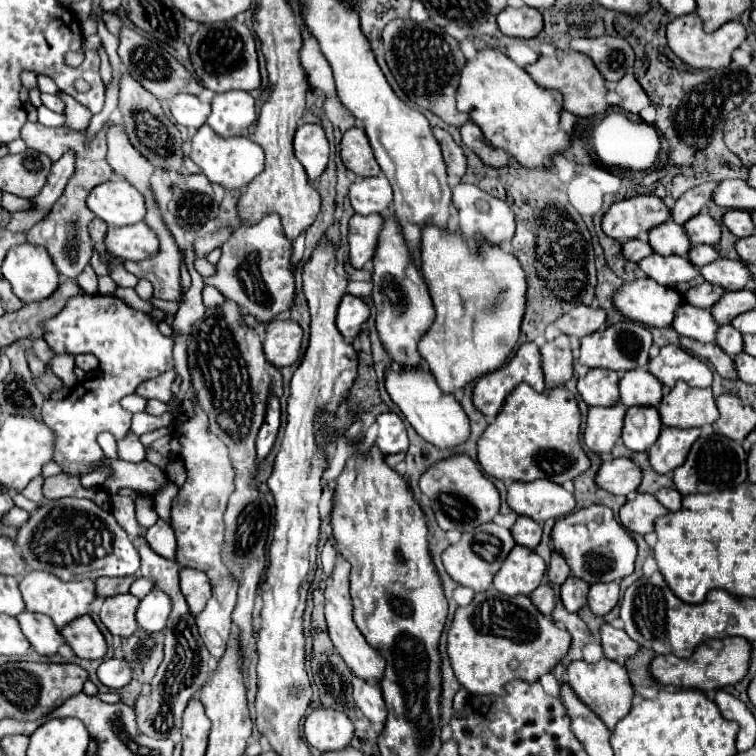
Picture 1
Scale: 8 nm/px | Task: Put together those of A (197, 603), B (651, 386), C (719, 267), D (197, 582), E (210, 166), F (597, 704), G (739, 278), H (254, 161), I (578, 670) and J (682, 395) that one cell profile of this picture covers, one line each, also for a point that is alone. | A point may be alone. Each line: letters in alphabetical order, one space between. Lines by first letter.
A D
B
C G
E H
F I
J

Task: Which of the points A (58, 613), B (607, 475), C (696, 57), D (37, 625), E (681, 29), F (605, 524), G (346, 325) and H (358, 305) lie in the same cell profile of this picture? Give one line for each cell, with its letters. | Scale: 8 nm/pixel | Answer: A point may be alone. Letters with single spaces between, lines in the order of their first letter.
A
B
C E
D
F
G H

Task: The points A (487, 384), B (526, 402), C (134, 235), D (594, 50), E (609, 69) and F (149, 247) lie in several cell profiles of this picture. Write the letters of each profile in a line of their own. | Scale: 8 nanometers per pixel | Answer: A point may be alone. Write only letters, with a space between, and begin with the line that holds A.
A
B
C F
D E

